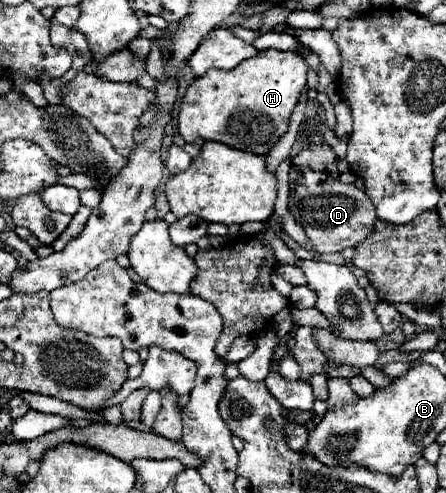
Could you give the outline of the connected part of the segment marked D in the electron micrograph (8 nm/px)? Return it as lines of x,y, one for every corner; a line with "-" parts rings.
303,168
303,180
297,184
295,196
289,200
289,210
295,216
297,224
303,226
307,236
311,238
313,248
319,254
341,252
343,248
357,246
365,240
375,226
377,214
369,196
359,190
355,184
343,184
329,172
317,174
311,168

